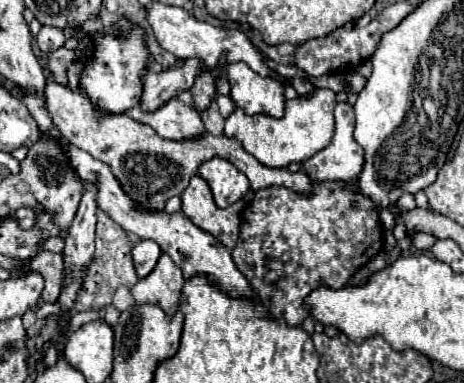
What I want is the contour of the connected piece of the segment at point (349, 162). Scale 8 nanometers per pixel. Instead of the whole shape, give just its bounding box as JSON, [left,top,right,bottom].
[304,102,364,182]

